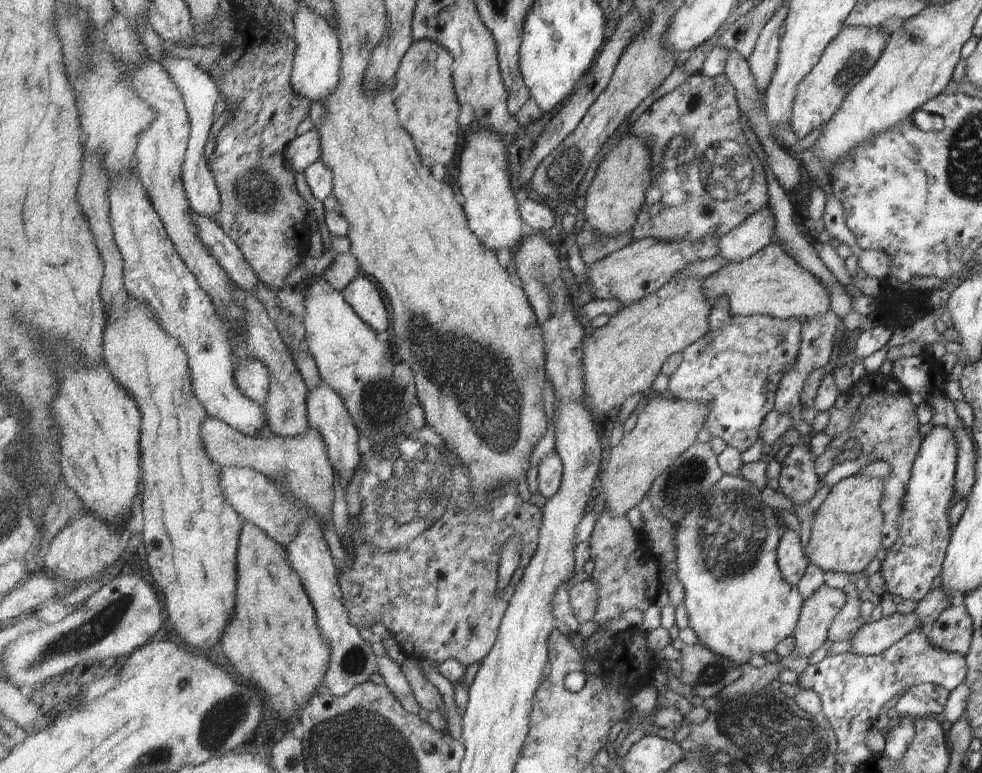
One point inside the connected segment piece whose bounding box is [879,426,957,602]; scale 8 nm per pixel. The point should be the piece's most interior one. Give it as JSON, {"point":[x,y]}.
{"point":[910,564]}

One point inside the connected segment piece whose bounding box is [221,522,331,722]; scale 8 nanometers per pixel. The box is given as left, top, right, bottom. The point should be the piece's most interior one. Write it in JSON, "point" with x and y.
{"point":[275,640]}

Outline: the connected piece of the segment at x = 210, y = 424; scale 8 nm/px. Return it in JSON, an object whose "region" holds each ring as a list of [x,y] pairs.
{"region":[[[209,415],[203,422],[202,438],[207,456],[219,468],[247,466],[263,474],[269,481],[283,482],[287,490],[291,490],[303,502],[303,506],[307,506],[307,510],[321,520],[321,524],[332,523],[336,473],[329,458],[327,442],[313,426],[309,426],[303,436],[254,438]]]}

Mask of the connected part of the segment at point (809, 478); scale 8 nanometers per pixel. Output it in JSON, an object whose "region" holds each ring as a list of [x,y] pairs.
{"region":[[[809,435],[785,449],[778,457],[781,468],[776,482],[781,495],[793,504],[805,504],[820,488],[817,476],[813,474],[813,454],[808,450]]]}

